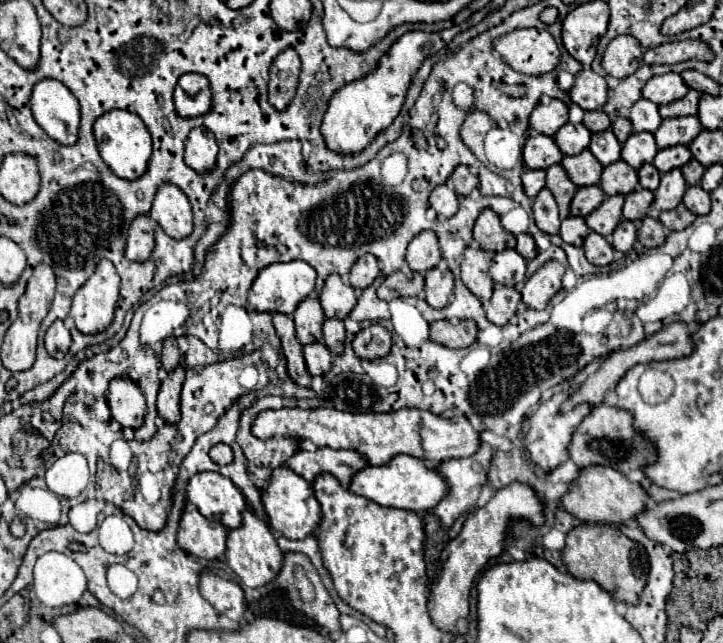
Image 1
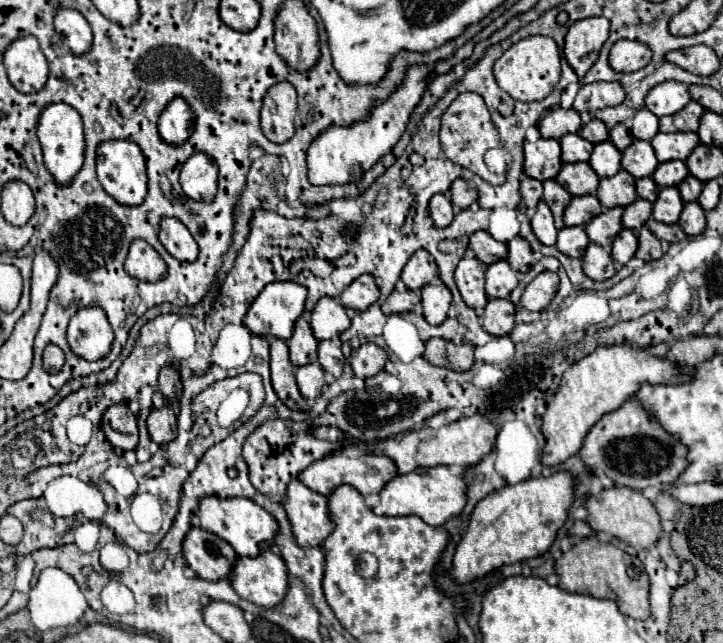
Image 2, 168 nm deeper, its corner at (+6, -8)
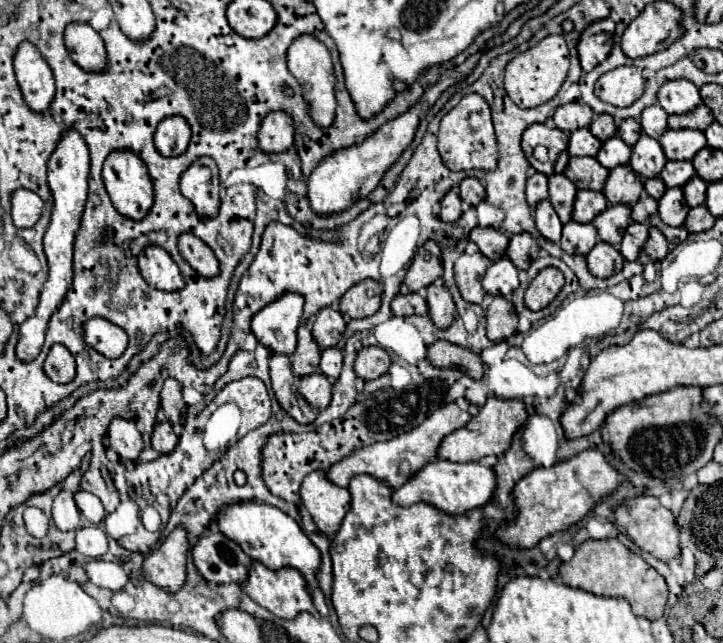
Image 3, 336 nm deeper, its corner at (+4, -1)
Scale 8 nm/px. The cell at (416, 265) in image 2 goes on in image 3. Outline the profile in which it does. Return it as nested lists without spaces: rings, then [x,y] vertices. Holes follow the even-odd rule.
[[[427,241],[417,249],[413,263],[407,269],[405,285],[409,287],[409,291],[417,291],[431,285],[441,275],[443,275],[443,263],[439,245],[435,241]]]

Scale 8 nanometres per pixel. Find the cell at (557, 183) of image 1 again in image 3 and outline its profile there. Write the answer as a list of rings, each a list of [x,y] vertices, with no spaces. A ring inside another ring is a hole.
[[[549,175],[549,201],[555,207],[561,223],[571,221],[573,201],[577,195],[577,187],[565,175]]]

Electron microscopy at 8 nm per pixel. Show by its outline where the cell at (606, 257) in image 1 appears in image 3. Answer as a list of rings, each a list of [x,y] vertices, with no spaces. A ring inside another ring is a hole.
[[[599,241],[587,255],[587,265],[589,265],[591,275],[599,279],[607,279],[613,273],[619,273],[623,263],[625,263],[625,257],[613,245],[605,241]]]

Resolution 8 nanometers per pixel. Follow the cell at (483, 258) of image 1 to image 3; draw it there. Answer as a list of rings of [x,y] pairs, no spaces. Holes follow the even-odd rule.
[[[463,253],[455,261],[455,281],[465,301],[469,303],[481,303],[485,297],[485,289],[481,287],[483,275],[489,267],[489,259],[481,253]]]

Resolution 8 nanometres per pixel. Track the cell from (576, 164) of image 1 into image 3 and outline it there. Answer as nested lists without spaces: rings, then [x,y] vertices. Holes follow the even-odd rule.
[[[571,157],[563,173],[567,179],[575,183],[577,189],[593,189],[593,191],[601,191],[609,175],[609,171],[595,157]]]

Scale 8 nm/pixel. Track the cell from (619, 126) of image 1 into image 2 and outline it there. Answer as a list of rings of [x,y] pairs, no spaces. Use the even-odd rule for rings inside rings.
[[[625,124],[613,126],[611,132],[609,132],[609,136],[611,136],[611,142],[613,142],[621,152],[633,142],[633,136],[631,136],[631,132],[629,132],[629,128],[627,128]]]

